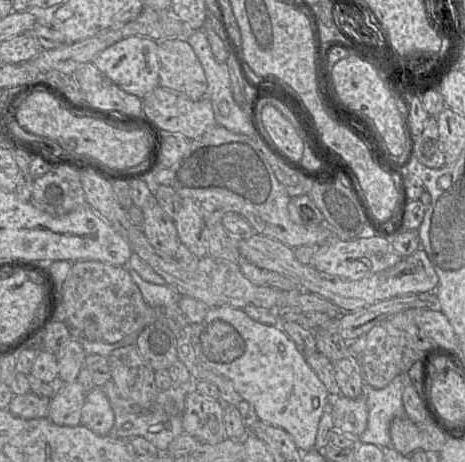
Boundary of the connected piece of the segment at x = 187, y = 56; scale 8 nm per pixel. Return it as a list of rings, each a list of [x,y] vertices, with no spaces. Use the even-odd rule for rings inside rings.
[[[187,40],[159,42],[159,86],[184,94],[191,100],[205,97],[205,73]]]

